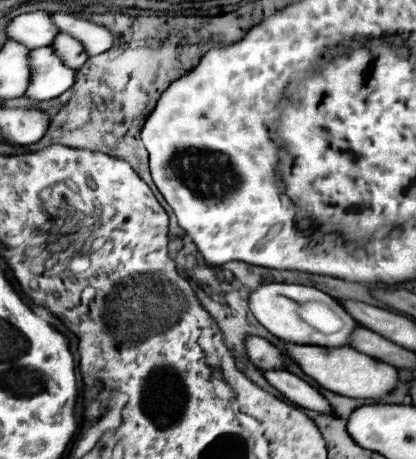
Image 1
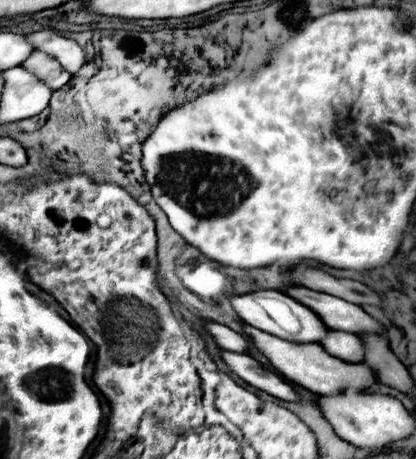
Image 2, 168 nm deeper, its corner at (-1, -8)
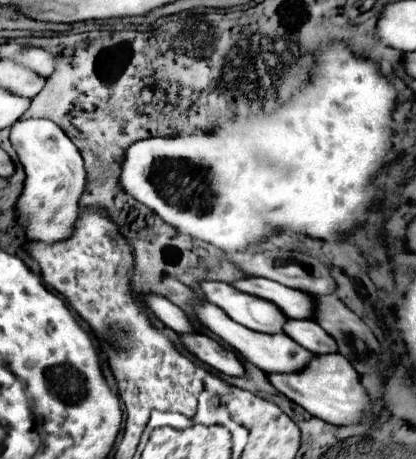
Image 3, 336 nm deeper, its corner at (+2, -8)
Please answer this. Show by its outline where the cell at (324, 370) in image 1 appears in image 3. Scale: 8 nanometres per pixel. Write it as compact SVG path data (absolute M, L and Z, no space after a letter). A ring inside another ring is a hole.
M202 302L196 308L196 314L198 314L198 320L206 328L210 328L216 336L220 336L222 340L226 340L248 362L256 364L264 372L300 372L300 368L308 368L308 360L312 360L312 352L308 352L306 348L302 348L300 344L296 344L290 336L286 336L286 334L262 334L262 332L248 330L242 324L236 324L222 308L216 308L210 302Z

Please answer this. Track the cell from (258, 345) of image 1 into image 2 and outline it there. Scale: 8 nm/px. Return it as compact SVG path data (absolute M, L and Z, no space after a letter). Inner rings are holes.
M203 320L205 322L205 330L213 336L213 340L217 342L219 348L223 350L233 350L233 352L245 352L247 348L247 338L239 332L233 332L229 330L227 326L223 324L217 324L217 322L211 322L211 320Z

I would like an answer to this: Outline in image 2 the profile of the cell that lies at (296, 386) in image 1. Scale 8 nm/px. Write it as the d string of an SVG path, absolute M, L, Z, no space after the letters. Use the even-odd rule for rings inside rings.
M221 350L221 358L223 362L243 380L247 382L249 386L257 388L257 390L263 390L275 398L281 398L281 400L299 400L297 392L293 390L291 384L287 384L279 374L263 368L255 358L251 358L249 354L239 354L239 352L227 352L227 350Z

